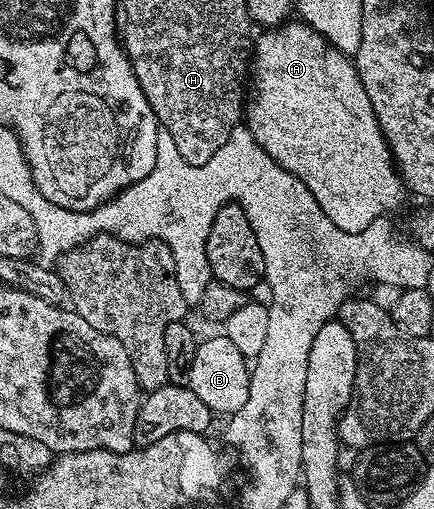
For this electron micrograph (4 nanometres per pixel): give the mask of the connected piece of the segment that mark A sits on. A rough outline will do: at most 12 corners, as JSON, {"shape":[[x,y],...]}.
{"shape":[[293,18],[243,124],[341,231],[407,197],[356,63]]}

